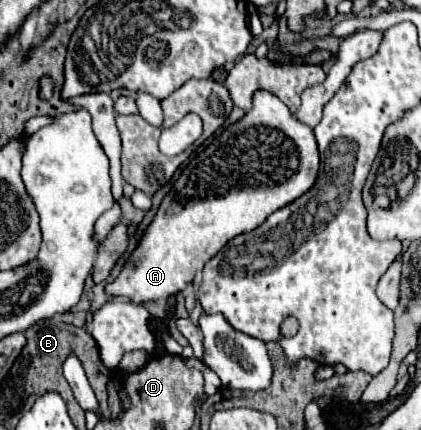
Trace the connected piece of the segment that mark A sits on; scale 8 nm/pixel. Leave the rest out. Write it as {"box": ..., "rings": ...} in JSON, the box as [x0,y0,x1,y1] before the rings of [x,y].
{"box":[106,92,319,304],"rings":[[[255,92],[255,96],[253,96],[253,108],[251,108],[239,122],[235,122],[235,124],[231,124],[227,130],[223,130],[223,132],[217,136],[217,140],[213,140],[207,148],[203,148],[197,156],[193,156],[193,160],[189,160],[189,162],[185,164],[185,168],[183,168],[181,178],[179,178],[177,184],[181,184],[183,190],[191,190],[191,192],[193,192],[193,190],[199,190],[199,192],[193,192],[193,196],[183,196],[183,192],[177,190],[177,192],[171,192],[171,194],[167,194],[167,196],[163,198],[163,202],[161,202],[161,206],[159,206],[159,212],[157,212],[157,218],[155,218],[153,224],[149,226],[147,234],[143,235],[139,244],[140,247],[137,247],[132,252],[132,255],[116,280],[106,286],[106,292],[112,296],[129,298],[135,304],[143,304],[143,302],[157,300],[157,298],[163,298],[163,300],[165,300],[167,296],[177,294],[179,290],[183,290],[183,288],[195,278],[195,274],[205,266],[205,262],[207,262],[211,256],[215,256],[231,238],[235,238],[237,234],[254,230],[259,224],[265,222],[265,218],[267,218],[269,214],[273,214],[275,210],[279,210],[279,208],[287,206],[289,202],[297,200],[301,194],[305,194],[305,190],[311,190],[311,188],[313,188],[313,182],[317,180],[317,170],[319,170],[319,150],[317,150],[317,142],[315,142],[313,130],[311,130],[309,126],[301,124],[297,118],[293,118],[291,112],[289,112],[289,108],[287,108],[277,96],[273,96],[273,94],[269,94],[269,92]]]}

